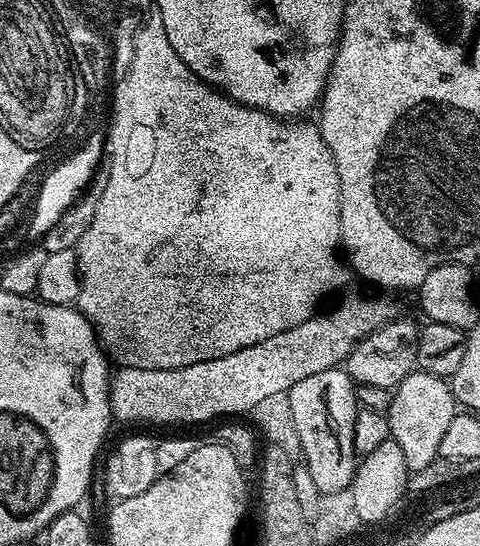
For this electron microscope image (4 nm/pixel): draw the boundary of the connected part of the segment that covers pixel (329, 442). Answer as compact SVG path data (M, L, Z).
M344 368L314 372L314 376L298 380L298 384L288 390L294 427L301 441L302 462L307 466L314 484L318 484L325 495L340 493L352 485L358 461L354 448L354 420L358 409L356 390L357 383Z

